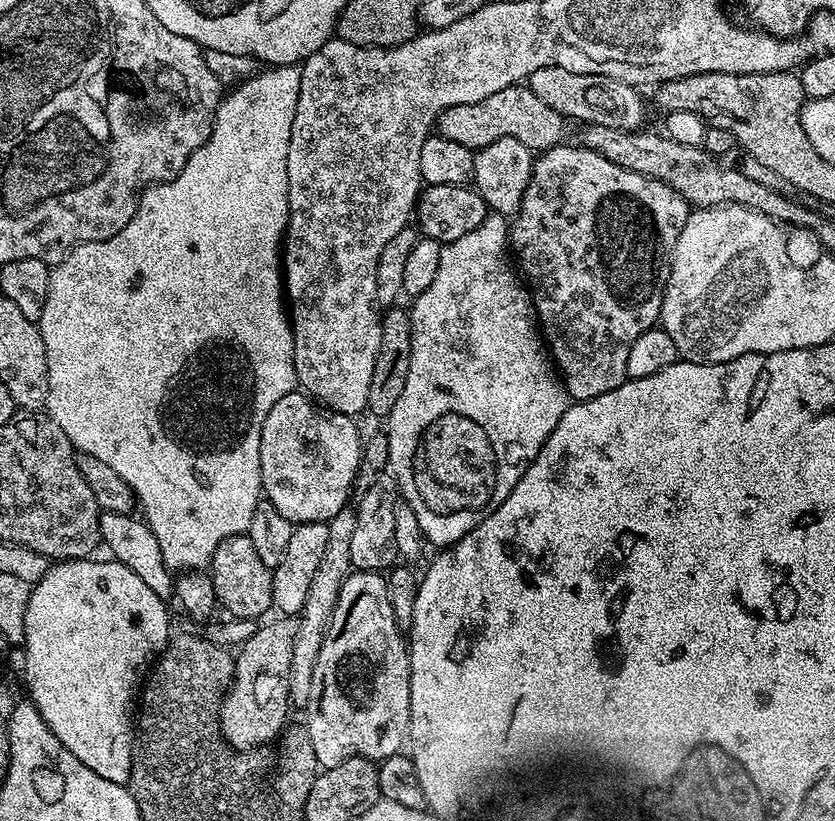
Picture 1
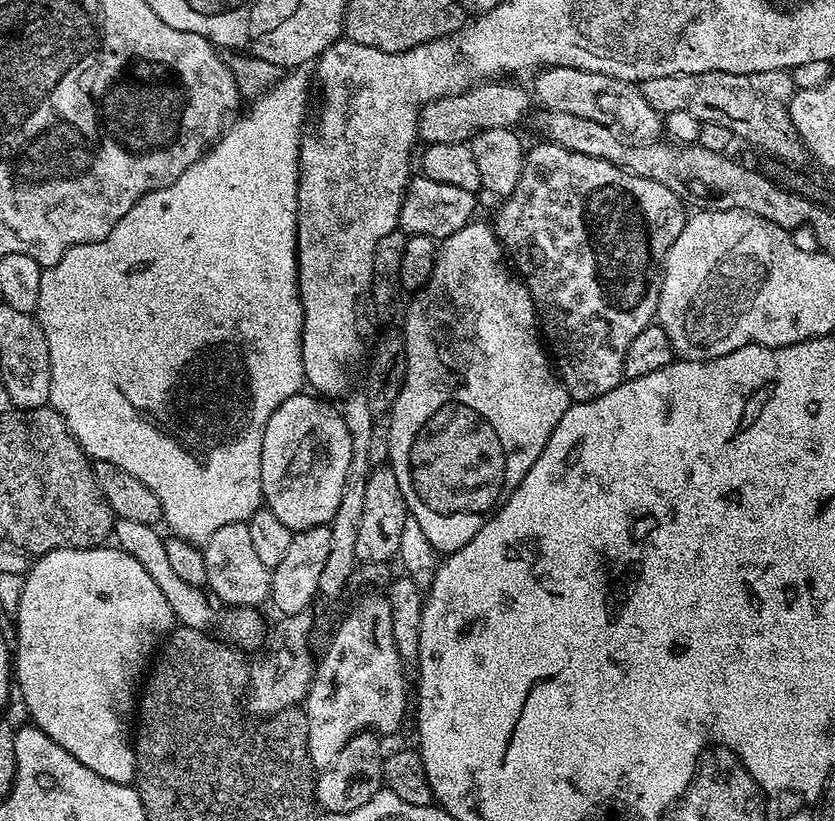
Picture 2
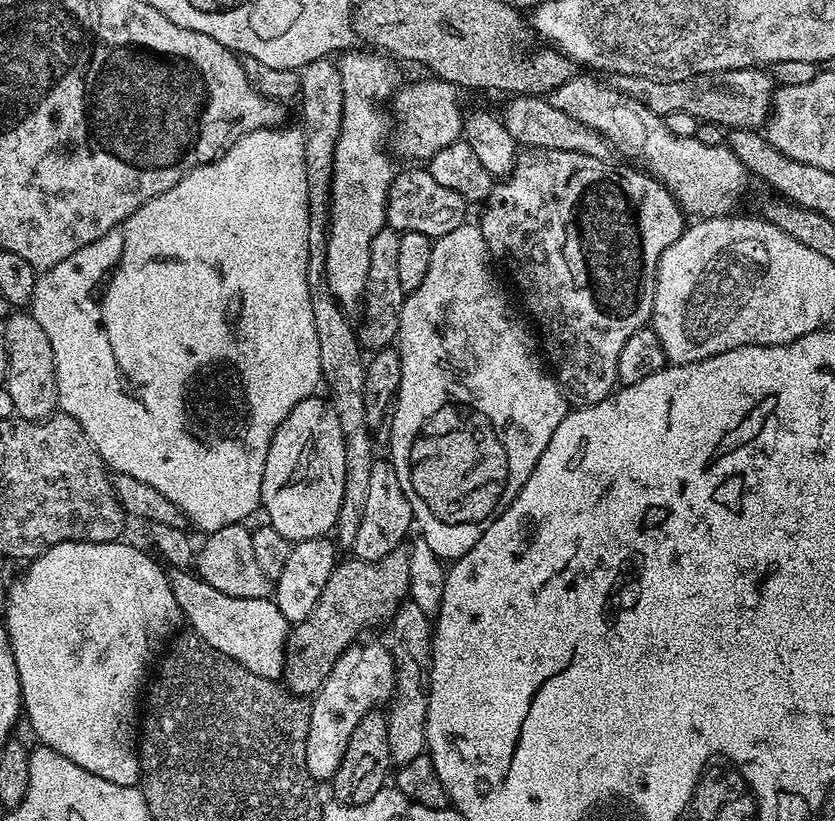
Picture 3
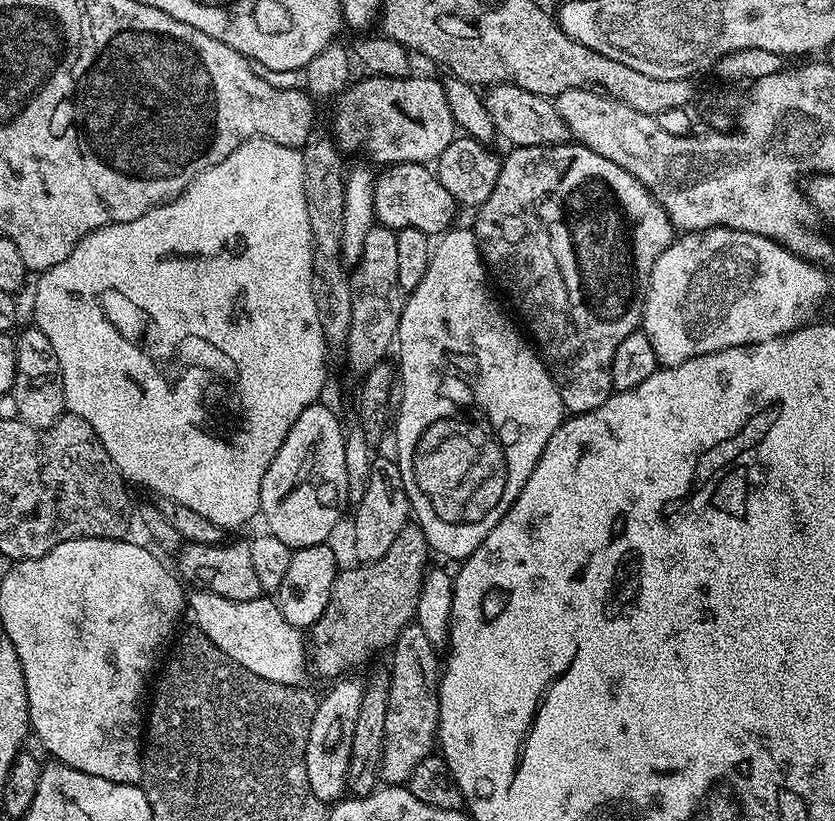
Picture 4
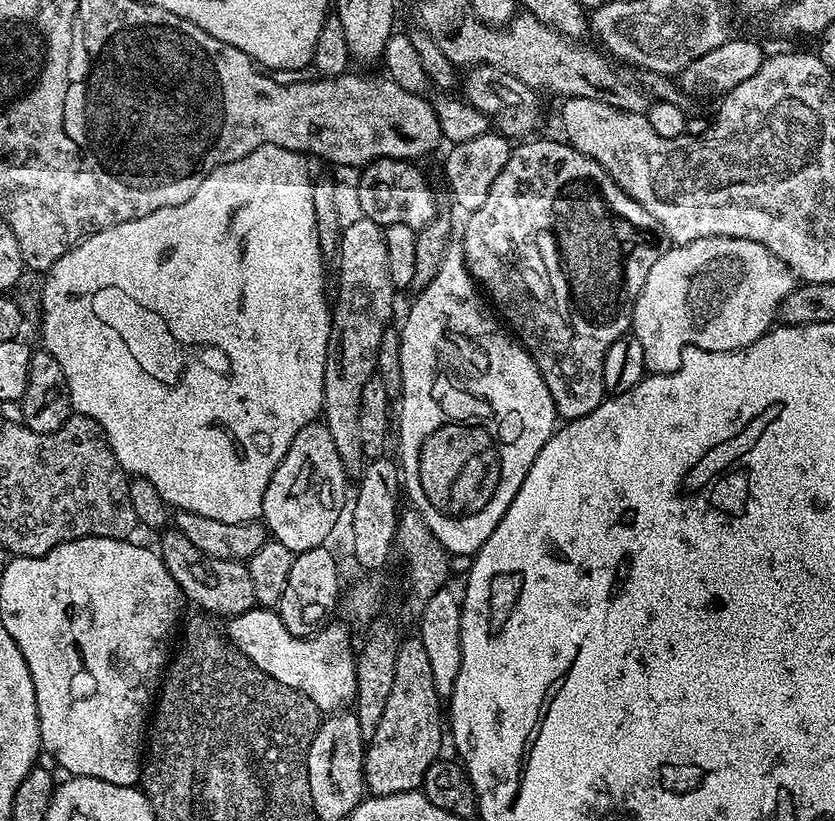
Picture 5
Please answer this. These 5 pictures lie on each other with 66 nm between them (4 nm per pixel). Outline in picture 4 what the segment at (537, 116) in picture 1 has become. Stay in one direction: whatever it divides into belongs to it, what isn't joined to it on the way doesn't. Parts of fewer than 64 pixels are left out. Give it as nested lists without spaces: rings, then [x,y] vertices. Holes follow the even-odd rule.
[[[368,74],[364,78],[365,80],[360,81],[357,79],[351,87],[341,92],[335,101],[336,117],[332,120],[330,132],[337,148],[348,153],[355,148],[364,147],[364,152],[373,160],[371,161],[373,165],[431,165],[440,157],[442,150],[446,150],[446,146],[450,146],[450,142],[456,139],[458,129],[450,114],[450,106],[446,102],[444,85],[439,79],[431,80],[428,76],[415,76],[415,74],[409,74],[404,78]]]

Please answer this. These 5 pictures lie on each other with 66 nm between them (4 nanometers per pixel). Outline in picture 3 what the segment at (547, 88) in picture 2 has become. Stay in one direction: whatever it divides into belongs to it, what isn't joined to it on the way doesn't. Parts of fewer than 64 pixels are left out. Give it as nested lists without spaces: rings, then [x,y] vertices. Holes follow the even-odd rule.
[[[573,75],[571,80],[547,93],[546,98],[558,110],[586,122],[612,143],[613,149],[635,162],[649,176],[656,177],[664,189],[689,217],[726,216],[737,211],[736,203],[750,181],[750,175],[731,149],[719,144],[703,144],[700,138],[678,138],[664,125],[664,117],[646,110],[642,102],[622,94],[611,83],[599,84],[595,75]]]

